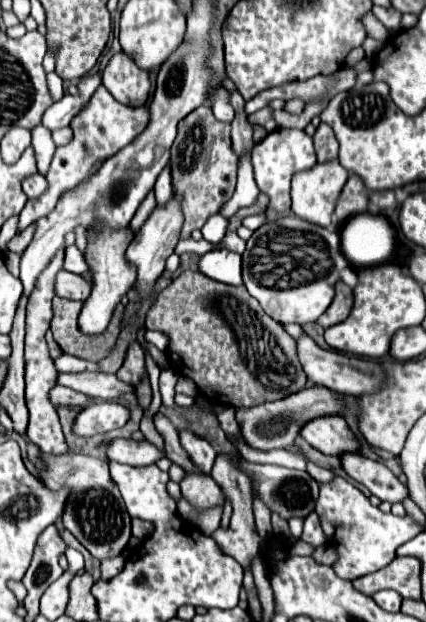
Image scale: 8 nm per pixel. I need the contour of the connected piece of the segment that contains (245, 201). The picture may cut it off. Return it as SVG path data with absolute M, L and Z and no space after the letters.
M243 156L239 162L239 176L237 176L237 190L231 196L231 200L226 202L219 213L227 219L234 216L240 208L253 206L257 204L259 198L259 188L253 180L253 170L249 156Z

